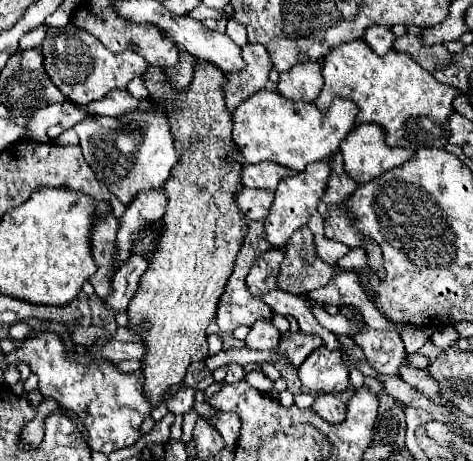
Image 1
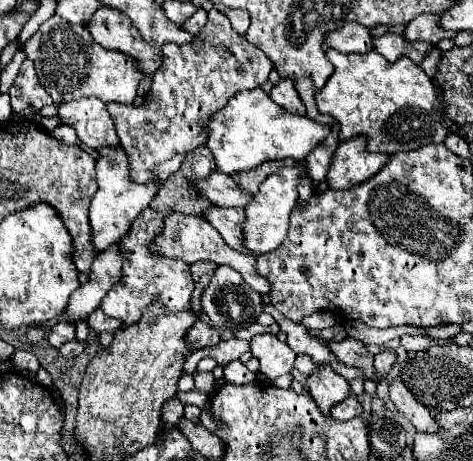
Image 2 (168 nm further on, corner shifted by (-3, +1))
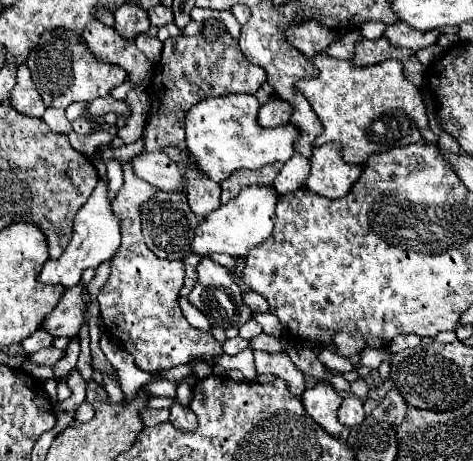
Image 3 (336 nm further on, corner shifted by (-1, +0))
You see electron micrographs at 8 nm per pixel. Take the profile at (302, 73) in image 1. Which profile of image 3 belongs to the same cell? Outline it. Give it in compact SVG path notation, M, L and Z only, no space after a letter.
M267 101L265 105L261 105L259 109L259 125L261 127L277 127L277 125L285 125L289 123L289 117L293 113L293 107L287 101Z

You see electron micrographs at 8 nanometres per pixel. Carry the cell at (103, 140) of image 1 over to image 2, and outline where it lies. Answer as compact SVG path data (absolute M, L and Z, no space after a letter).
M121 144L119 148L97 148L95 158L95 170L97 170L97 182L99 190L91 202L89 208L89 220L93 228L93 244L97 250L105 250L107 246L115 244L127 234L127 228L131 228L131 220L139 216L145 208L149 208L149 202L155 198L157 188L155 184L139 184L131 178L131 164L127 162L127 152L123 152Z

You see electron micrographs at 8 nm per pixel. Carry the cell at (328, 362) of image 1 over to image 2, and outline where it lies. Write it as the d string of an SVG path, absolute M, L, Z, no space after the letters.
M329 364L315 368L315 372L307 378L307 388L323 414L329 414L331 406L351 394L349 382L339 376Z

